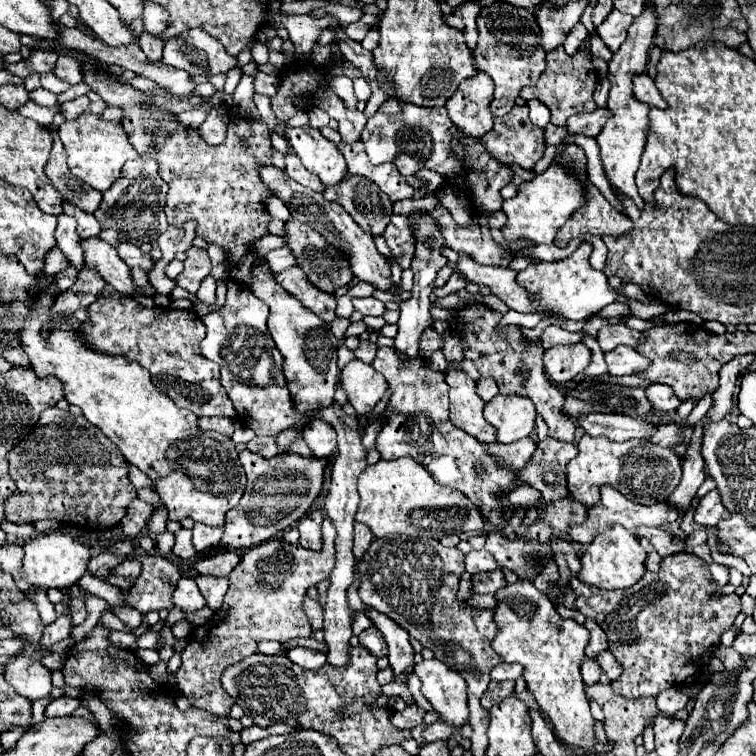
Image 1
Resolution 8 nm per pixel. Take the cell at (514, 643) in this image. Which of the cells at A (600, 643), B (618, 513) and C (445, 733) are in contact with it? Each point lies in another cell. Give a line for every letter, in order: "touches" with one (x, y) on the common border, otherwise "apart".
A: touches (588, 639)
B: apart
C: apart

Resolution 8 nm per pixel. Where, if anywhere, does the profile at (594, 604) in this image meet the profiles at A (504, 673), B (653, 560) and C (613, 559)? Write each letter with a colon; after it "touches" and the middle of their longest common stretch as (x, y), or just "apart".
A: apart
B: touches (659, 567)
C: touches (625, 587)

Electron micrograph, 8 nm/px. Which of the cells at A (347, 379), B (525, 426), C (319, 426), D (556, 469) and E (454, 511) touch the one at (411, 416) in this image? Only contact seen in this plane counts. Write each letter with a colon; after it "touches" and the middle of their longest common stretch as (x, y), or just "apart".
A: touches (381, 374)
B: touches (512, 441)
C: apart
D: touches (525, 463)
E: touches (441, 483)

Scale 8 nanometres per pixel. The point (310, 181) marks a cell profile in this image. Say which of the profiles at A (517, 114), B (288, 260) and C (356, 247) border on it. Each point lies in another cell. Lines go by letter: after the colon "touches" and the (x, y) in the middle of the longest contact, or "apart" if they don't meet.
A: apart
B: apart
C: touches (301, 183)

